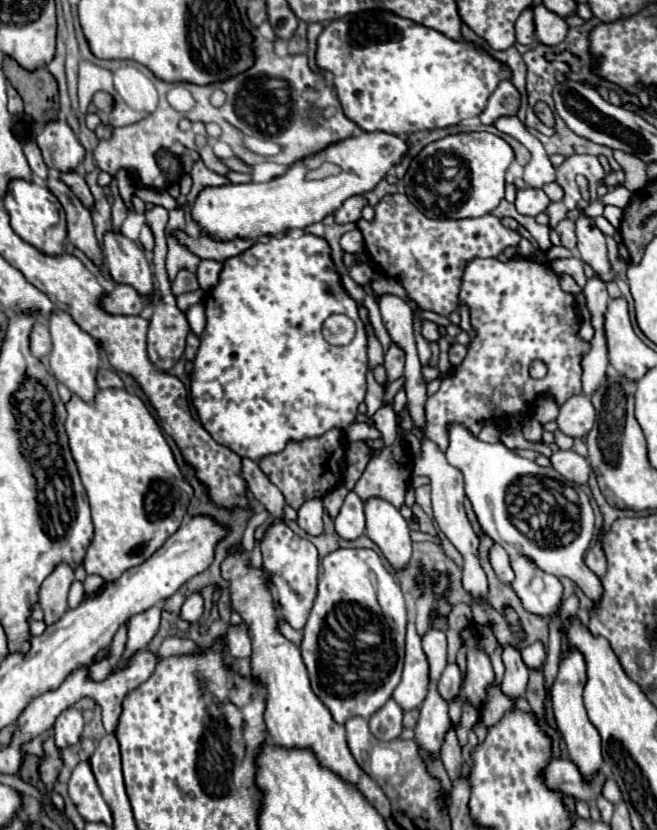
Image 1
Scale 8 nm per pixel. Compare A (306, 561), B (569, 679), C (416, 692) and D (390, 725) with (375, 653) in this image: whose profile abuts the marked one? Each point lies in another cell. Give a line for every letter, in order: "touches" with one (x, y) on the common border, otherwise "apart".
A: touches (315, 596)
B: apart
C: touches (398, 683)
D: touches (378, 708)

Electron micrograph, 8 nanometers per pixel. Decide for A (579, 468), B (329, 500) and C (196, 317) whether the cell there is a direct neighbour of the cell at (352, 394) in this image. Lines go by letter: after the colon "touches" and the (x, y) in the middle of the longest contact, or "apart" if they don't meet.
A: apart
B: apart
C: touches (205, 319)

